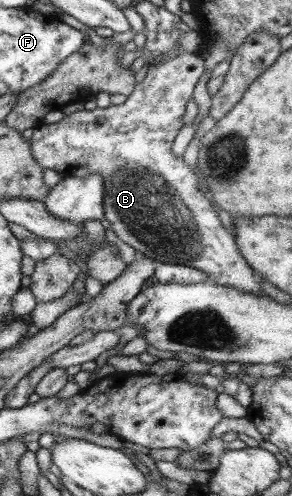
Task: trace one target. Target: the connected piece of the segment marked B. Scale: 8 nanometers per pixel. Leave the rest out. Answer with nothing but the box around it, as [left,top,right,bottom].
[28,52,265,295]

